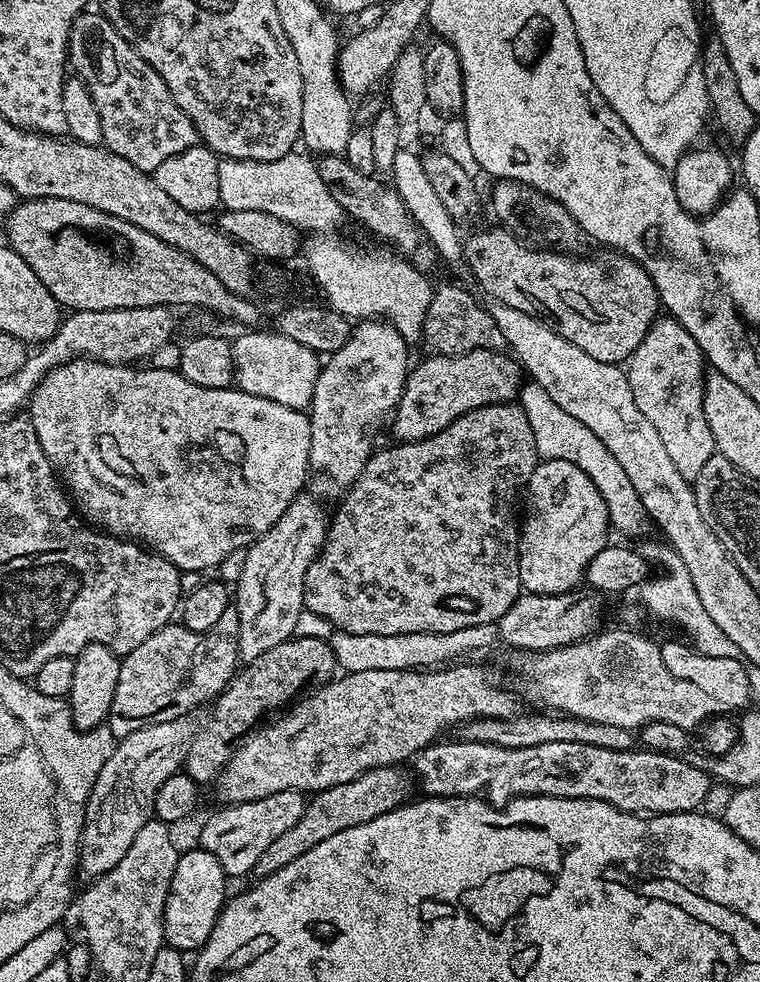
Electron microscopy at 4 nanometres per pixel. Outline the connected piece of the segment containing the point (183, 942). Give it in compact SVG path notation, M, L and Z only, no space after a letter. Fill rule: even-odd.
M193 846L189 852L181 851L164 903L165 945L185 954L195 953L202 947L210 938L210 930L214 930L220 911L224 909L226 897L229 895L228 884L229 877L225 876L214 854L199 846Z

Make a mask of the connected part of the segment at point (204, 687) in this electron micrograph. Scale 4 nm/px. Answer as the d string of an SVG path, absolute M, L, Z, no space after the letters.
M229 606L226 614L218 618L216 629L210 632L195 632L180 622L168 623L121 659L118 690L114 690L114 702L110 702L106 727L119 738L158 722L185 719L199 704L215 701L232 683L239 660L235 607Z

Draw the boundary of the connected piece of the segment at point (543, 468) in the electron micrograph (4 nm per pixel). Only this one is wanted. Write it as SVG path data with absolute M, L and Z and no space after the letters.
M540 460L537 463L534 474L530 474L528 479L528 487L526 489L526 504L528 500L528 509L523 509L522 523L520 525L520 586L525 593L534 595L565 595L575 586L576 583L585 579L585 569L591 559L598 554L598 550L602 550L609 543L610 537L610 521L608 519L608 511L606 510L606 502L602 498L602 494L598 494L598 486L594 486L594 482L590 482L590 478L582 470L578 470L578 466L574 466L574 462L569 460Z

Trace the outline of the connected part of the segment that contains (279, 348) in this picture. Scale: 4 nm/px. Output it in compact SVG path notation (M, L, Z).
M260 330L241 331L244 333L231 341L232 361L236 367L234 380L240 391L270 398L270 402L278 402L281 406L307 409L320 377L321 357L314 350L307 349L278 331L256 331Z

